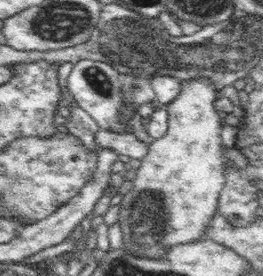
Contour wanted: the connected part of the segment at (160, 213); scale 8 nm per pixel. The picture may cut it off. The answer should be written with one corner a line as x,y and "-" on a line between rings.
184,81
182,91
172,103
166,105
168,113
168,131
162,139
153,140
148,146
148,154
141,159
142,165
132,181
132,189
124,193
118,204
116,223
122,231
121,249
140,256
160,257
175,245
196,243
203,239
206,228
217,213
220,192
224,187
225,163
222,156
220,127
222,119
214,111
212,103
219,99
218,93
208,85
208,81

